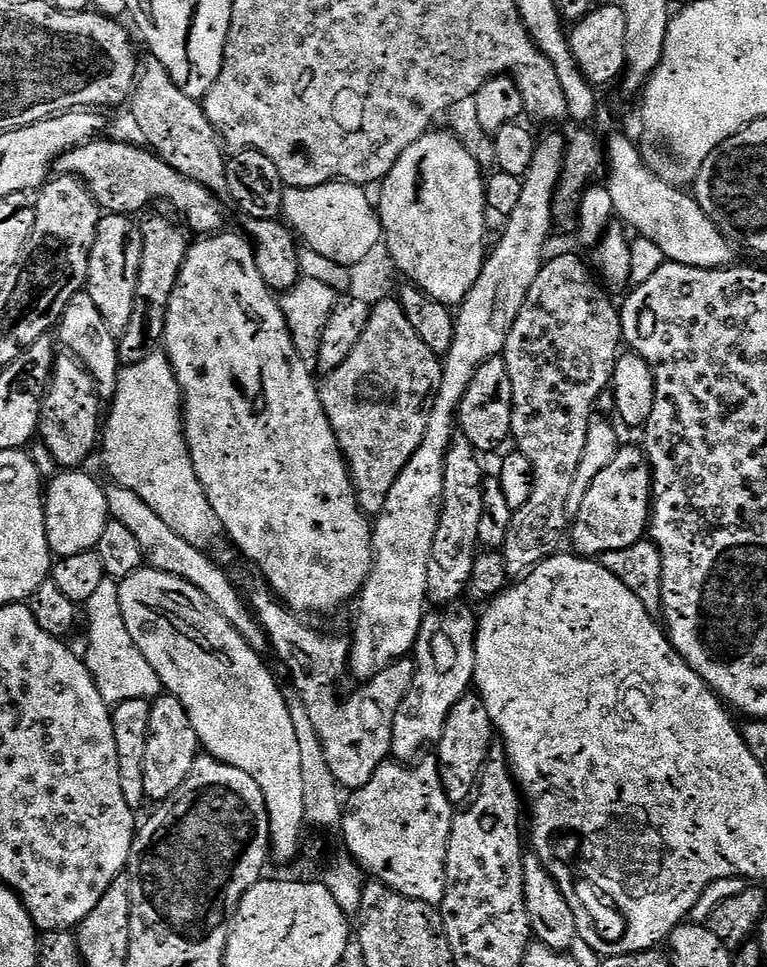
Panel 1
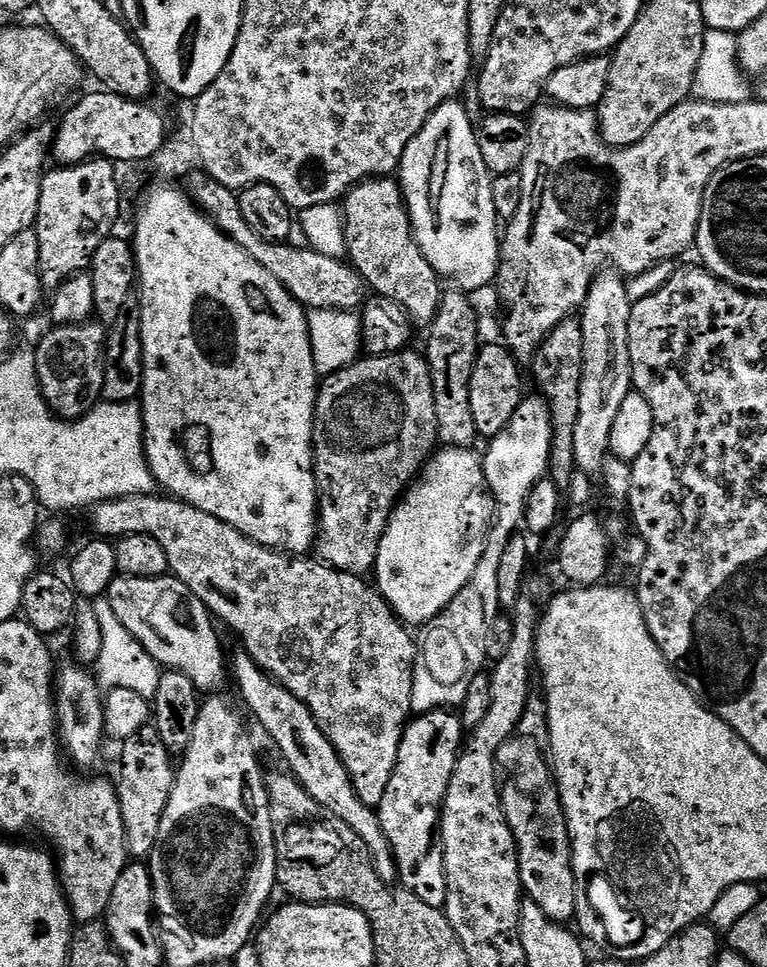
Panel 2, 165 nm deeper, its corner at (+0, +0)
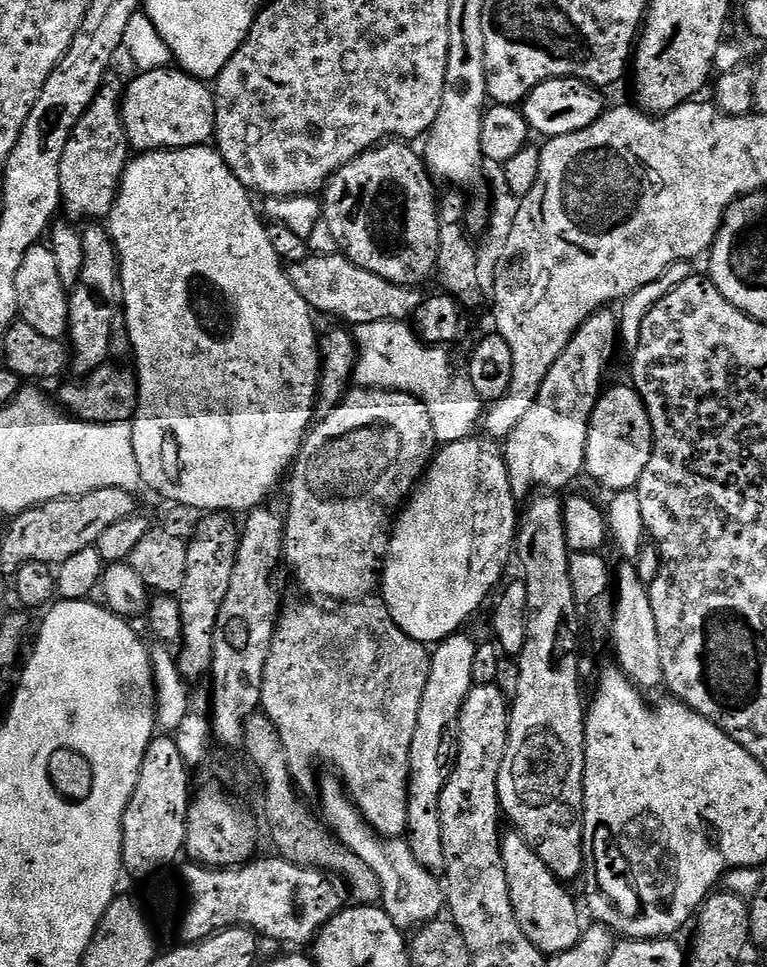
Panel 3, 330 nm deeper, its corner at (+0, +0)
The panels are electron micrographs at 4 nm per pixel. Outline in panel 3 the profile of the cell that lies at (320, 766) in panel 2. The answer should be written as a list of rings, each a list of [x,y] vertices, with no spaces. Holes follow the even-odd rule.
[[[321,775],[318,780],[318,792],[320,788],[320,812],[323,823],[329,832],[339,840],[346,850],[358,854],[366,866],[376,876],[380,884],[379,903],[384,913],[392,919],[394,926],[402,930],[419,930],[431,920],[437,919],[446,908],[446,888],[440,884],[437,875],[427,872],[414,858],[407,839],[385,838],[379,836],[375,830],[368,825],[366,818],[361,814],[360,808],[352,801],[343,780],[339,775]]]

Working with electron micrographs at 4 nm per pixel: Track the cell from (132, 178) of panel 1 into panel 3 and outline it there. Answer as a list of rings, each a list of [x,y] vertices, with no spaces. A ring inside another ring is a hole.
[[[309,254],[302,262],[291,265],[287,269],[287,274],[294,290],[298,290],[298,294],[302,294],[302,298],[306,298],[313,313],[325,312],[328,316],[337,316],[340,319],[337,321],[348,326],[366,322],[386,322],[387,320],[407,321],[409,318],[415,317],[416,312],[420,309],[420,304],[426,299],[425,293],[420,293],[419,287],[395,284],[378,274],[370,274],[370,270],[362,270],[358,266],[354,266],[354,262],[350,262],[342,254],[334,256]]]

